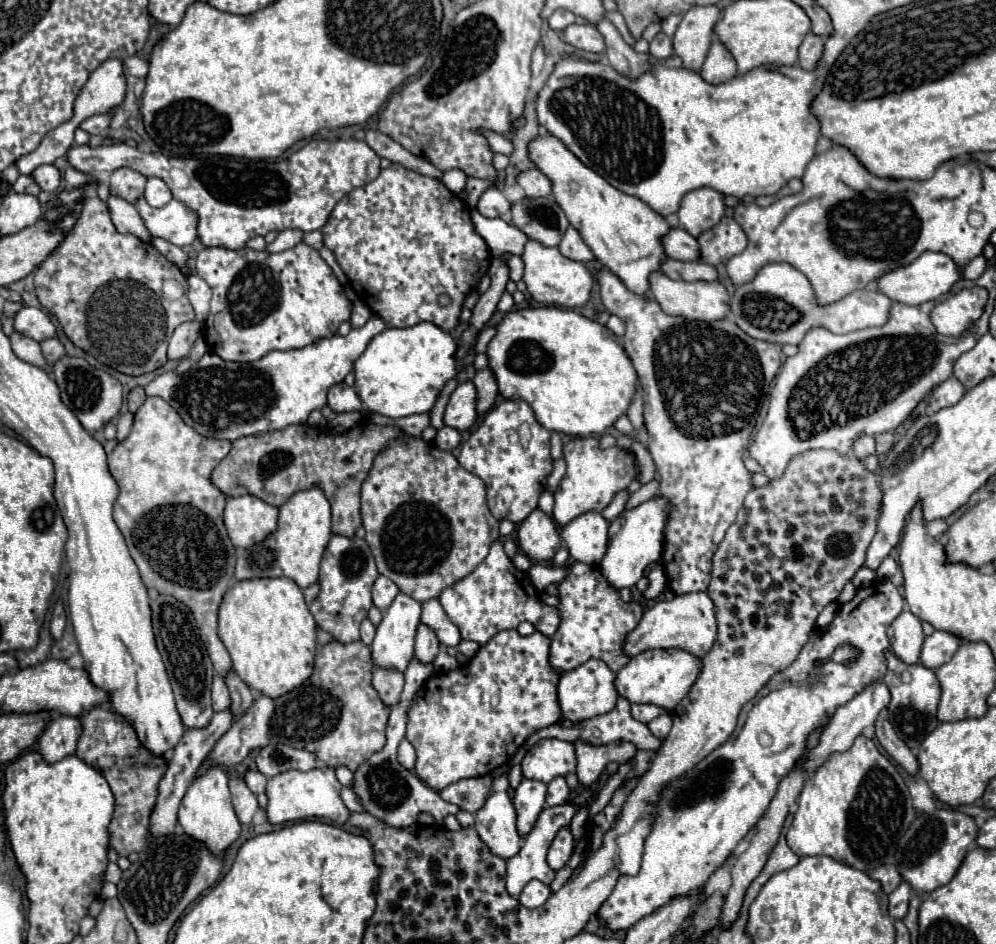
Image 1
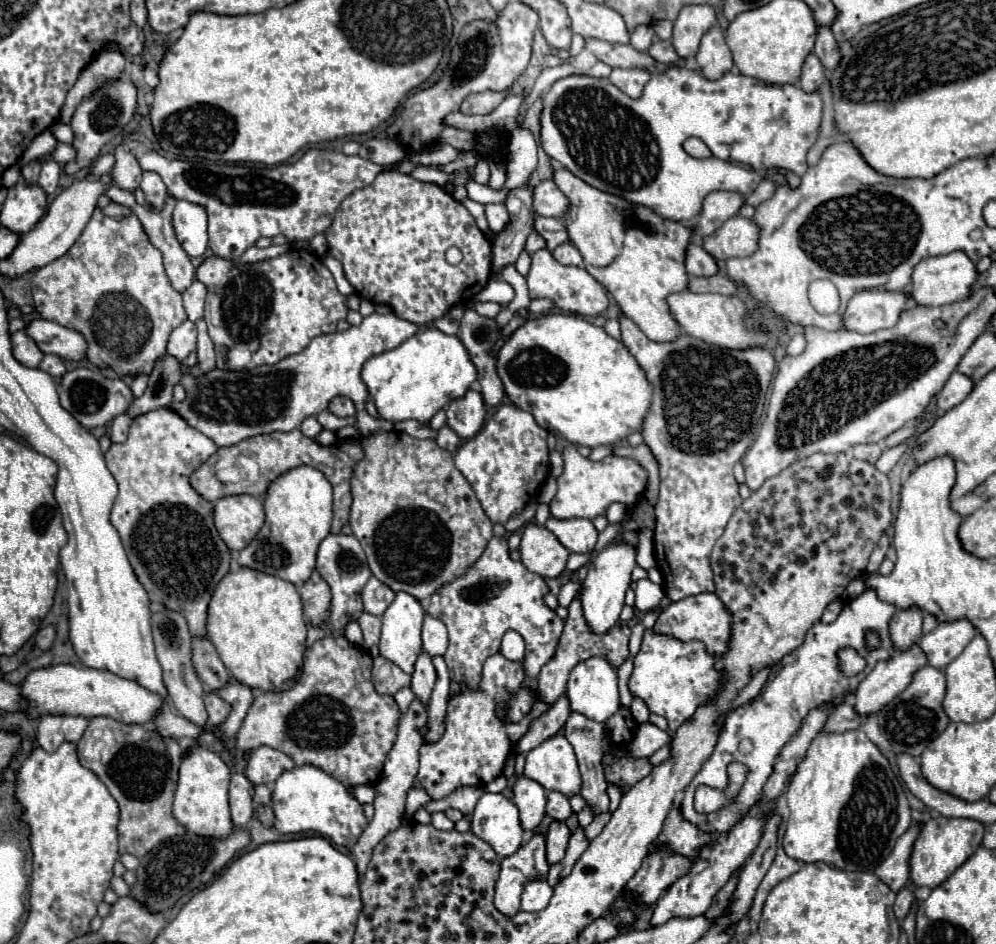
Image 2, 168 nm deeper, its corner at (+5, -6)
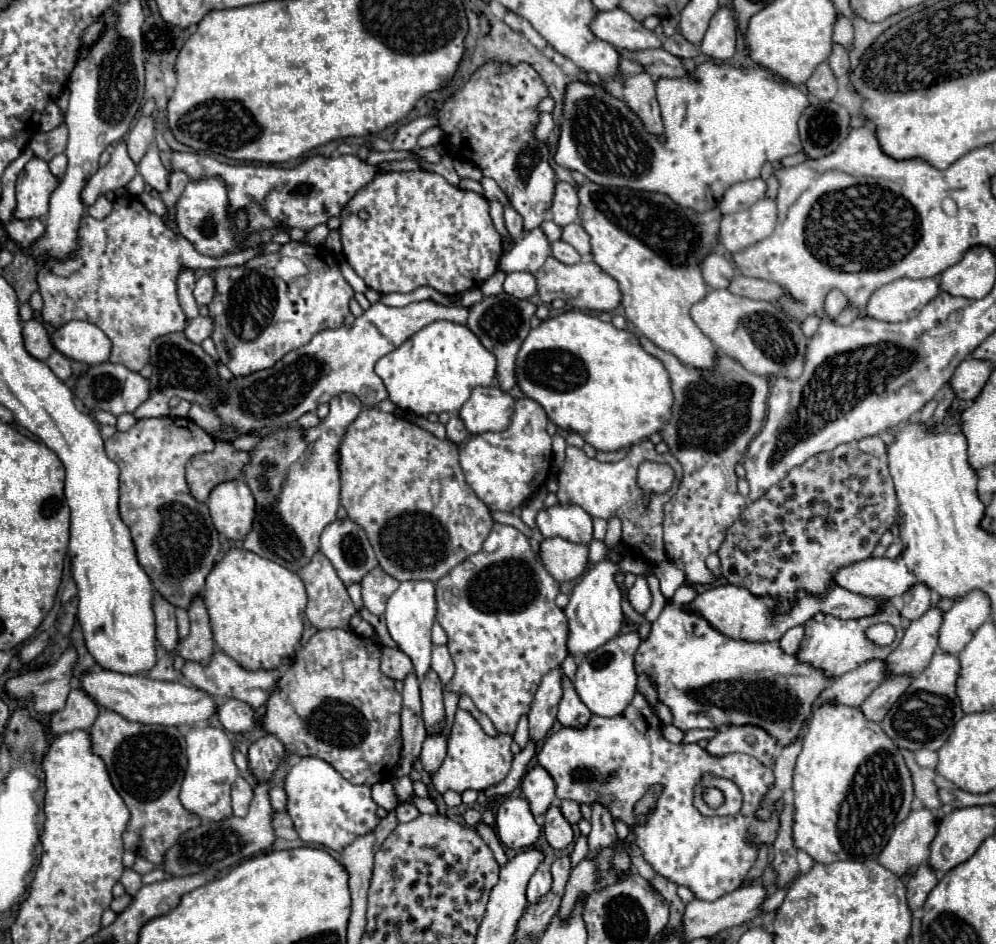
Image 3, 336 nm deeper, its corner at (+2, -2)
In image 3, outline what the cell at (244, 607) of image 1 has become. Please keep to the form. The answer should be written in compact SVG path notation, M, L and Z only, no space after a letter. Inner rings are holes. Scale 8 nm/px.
M230 548L222 560L216 562L212 572L206 578L202 590L204 604L210 614L210 626L214 634L214 644L226 652L230 658L240 662L248 670L272 670L278 668L286 656L294 654L294 646L300 642L304 628L304 608L306 608L306 590L302 580L288 568L260 558L250 550Z

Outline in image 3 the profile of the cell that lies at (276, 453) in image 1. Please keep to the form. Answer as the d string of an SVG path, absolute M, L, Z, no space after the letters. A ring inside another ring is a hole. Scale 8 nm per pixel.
M218 442L212 452L196 454L186 464L186 482L198 502L208 502L212 488L224 480L240 478L248 452L236 452L230 442Z

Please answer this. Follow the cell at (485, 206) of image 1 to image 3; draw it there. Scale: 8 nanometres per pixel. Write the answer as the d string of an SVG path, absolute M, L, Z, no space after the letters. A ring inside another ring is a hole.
M508 206L508 208L504 208L504 220L506 220L506 228L508 228L510 236L514 240L520 240L524 236L524 220L522 220L522 216L512 206Z

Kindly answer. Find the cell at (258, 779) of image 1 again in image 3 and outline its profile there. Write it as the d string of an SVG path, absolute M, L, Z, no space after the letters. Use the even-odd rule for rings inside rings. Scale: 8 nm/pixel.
M274 786L274 788L270 790L270 800L272 800L272 808L274 808L276 812L286 812L286 802L288 802L288 798L286 798L286 792L284 792L282 786Z

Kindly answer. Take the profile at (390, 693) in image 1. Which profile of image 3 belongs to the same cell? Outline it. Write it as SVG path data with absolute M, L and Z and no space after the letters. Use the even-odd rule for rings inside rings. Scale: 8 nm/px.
M382 648L382 672L392 680L404 680L414 668L410 658L396 648Z

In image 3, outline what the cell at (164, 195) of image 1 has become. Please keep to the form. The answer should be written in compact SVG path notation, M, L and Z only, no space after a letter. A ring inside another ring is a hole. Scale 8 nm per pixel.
M152 144L150 150L144 154L144 158L138 162L138 172L144 176L144 182L150 184L154 190L164 192L168 188L170 172L162 166L160 150L156 144Z

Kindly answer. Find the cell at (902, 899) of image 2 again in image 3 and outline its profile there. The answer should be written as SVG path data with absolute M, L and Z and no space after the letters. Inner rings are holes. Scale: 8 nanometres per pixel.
M930 864L920 866L920 868L916 870L916 874L910 878L908 886L906 886L906 888L908 888L908 892L906 892L906 896L908 896L908 906L910 906L912 910L922 908L926 896L930 894L930 890L932 890L936 884L938 884L938 878L936 878L936 872L930 868Z

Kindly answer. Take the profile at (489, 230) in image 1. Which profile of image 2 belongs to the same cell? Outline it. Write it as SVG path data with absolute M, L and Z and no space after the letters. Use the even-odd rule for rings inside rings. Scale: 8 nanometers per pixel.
M531 232L529 238L527 238L527 242L525 242L525 250L527 250L529 254L533 254L533 252L537 252L537 250L541 250L541 248L545 248L545 240L543 240L537 232Z

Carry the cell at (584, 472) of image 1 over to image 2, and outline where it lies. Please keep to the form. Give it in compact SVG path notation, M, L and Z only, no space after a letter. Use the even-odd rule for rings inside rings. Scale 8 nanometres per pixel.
M569 444L563 450L563 460L565 460L565 470L557 478L559 490L549 504L551 516L557 520L571 520L571 518L593 520L595 516L605 514L611 502L623 502L627 506L633 506L641 498L647 484L647 472L631 458L607 456L601 462L593 462L589 458L583 458L577 452L577 446Z

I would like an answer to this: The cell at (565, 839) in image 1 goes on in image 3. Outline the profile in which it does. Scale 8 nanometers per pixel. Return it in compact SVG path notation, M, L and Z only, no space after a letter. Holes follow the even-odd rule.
M552 804L546 814L544 814L544 834L546 834L546 840L552 848L556 850L564 850L572 838L574 838L574 832L572 832L572 826L568 824L568 820L562 816L558 804Z

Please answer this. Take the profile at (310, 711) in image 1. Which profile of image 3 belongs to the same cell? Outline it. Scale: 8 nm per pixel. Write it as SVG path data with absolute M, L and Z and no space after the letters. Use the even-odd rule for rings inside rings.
M336 628L336 630L318 630L296 652L296 656L292 658L292 664L286 668L286 672L278 680L278 686L276 686L274 694L270 696L270 700L266 704L264 728L270 734L276 734L282 740L282 744L286 746L286 750L292 752L294 756L316 756L316 758L322 758L328 764L332 764L348 782L374 786L376 782L390 780L394 776L394 770L396 770L396 764L398 764L398 758L400 758L400 710L402 710L402 696L394 688L394 680L380 672L380 646L372 638L362 638L356 632L352 632L352 630L340 630L340 628Z

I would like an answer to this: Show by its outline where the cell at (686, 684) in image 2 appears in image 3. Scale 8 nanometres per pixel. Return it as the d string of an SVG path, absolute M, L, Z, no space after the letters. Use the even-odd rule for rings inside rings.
M668 602L668 604L666 604L666 608L664 608L662 614L658 616L658 620L652 622L652 632L650 632L650 636L648 636L646 640L642 640L642 644L640 644L638 652L636 652L636 672L638 672L638 674L640 674L640 672L646 672L646 674L652 678L652 682L658 686L658 698L660 698L660 702L664 702L664 704L672 710L672 714L674 714L674 726L678 726L680 730L692 730L692 728L712 728L712 730L716 730L716 728L720 728L720 726L760 726L760 728L766 730L772 738L776 738L778 746L782 746L782 748L784 748L784 746L790 746L792 742L796 742L802 724L804 724L804 722L810 718L810 714L812 714L812 708L810 708L810 706L814 706L816 696L818 696L818 694L828 686L828 682L832 680L832 678L828 678L828 676L824 674L824 670L800 662L800 660L796 658L796 654L786 654L786 652L782 652L782 648L780 648L778 644L774 644L774 642L730 640L728 636L724 636L722 632L718 632L716 628L712 628L700 614L694 614L694 612L686 610L686 606L674 604L674 602Z

